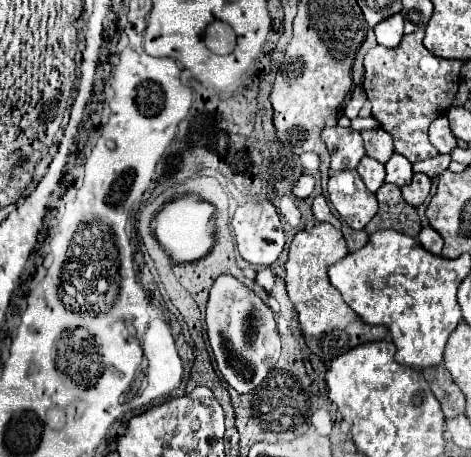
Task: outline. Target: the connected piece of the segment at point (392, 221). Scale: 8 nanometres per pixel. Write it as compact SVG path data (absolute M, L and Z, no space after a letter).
M384 184L376 192L376 198L380 202L380 210L370 220L370 224L364 228L368 234L372 234L376 230L382 230L382 228L392 228L392 230L398 230L398 232L408 234L412 238L418 236L422 226L420 226L416 208L404 202L398 186Z

